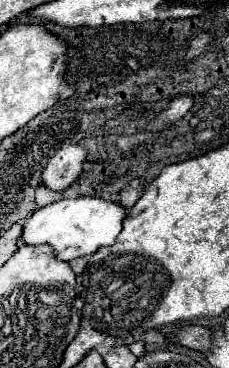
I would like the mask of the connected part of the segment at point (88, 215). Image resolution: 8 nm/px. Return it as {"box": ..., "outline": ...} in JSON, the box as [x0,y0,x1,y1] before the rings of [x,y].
{"box":[22,198,128,260],"outline":[[[64,198],[60,202],[54,202],[46,208],[34,210],[34,214],[26,220],[22,240],[24,244],[50,244],[56,250],[56,256],[60,260],[74,260],[78,256],[94,254],[102,246],[112,246],[116,242],[116,236],[122,230],[122,222],[126,218],[128,208],[124,208],[118,202],[102,200],[102,198]]]}

